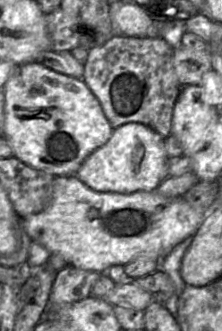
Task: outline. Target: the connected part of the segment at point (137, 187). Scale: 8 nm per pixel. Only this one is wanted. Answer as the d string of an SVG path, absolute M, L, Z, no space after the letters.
M136 122L126 123L113 130L103 146L93 151L82 163L75 176L98 192L130 194L152 191L168 178L165 138L150 127Z

